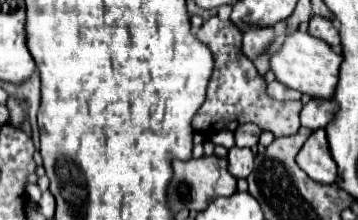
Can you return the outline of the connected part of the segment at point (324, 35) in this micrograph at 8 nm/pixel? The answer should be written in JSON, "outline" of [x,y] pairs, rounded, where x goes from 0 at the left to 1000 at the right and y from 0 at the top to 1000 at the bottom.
{"outline":[[[872,73],[866,109],[860,109],[860,155],[877,164],[877,173],[894,173],[905,182],[911,200],[922,200],[939,236],[950,236],[950,173],[944,173],[944,136],[939,118],[911,91],[911,82],[894,82],[894,73]]]}

